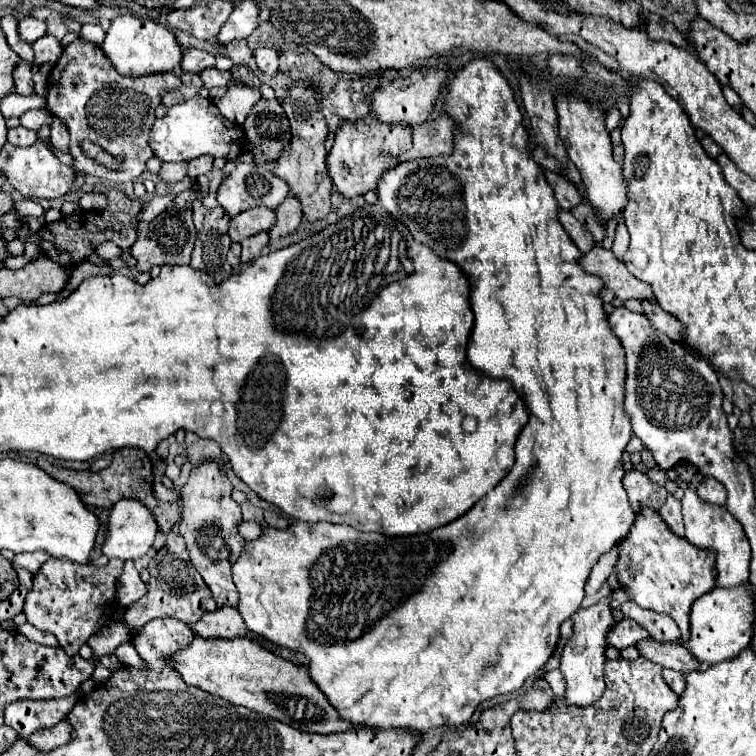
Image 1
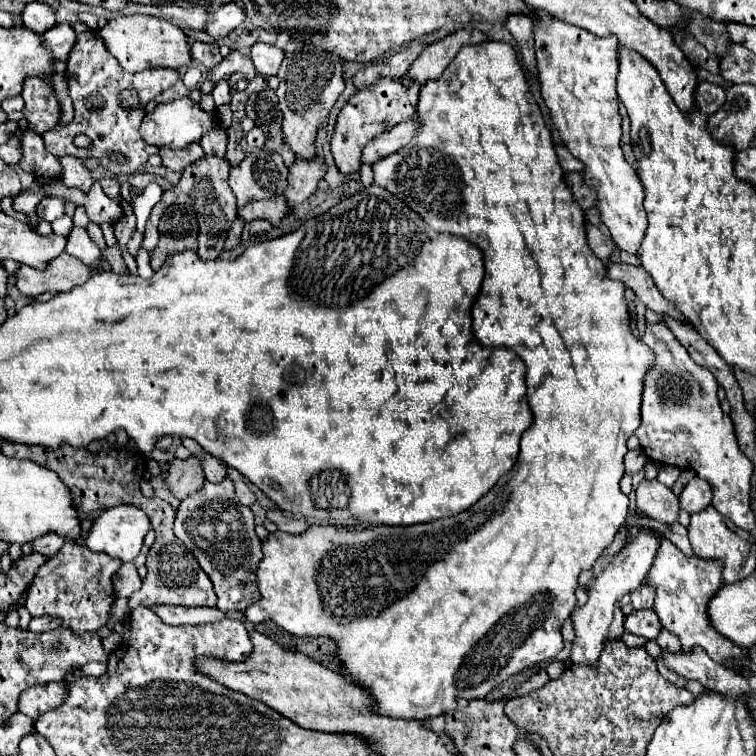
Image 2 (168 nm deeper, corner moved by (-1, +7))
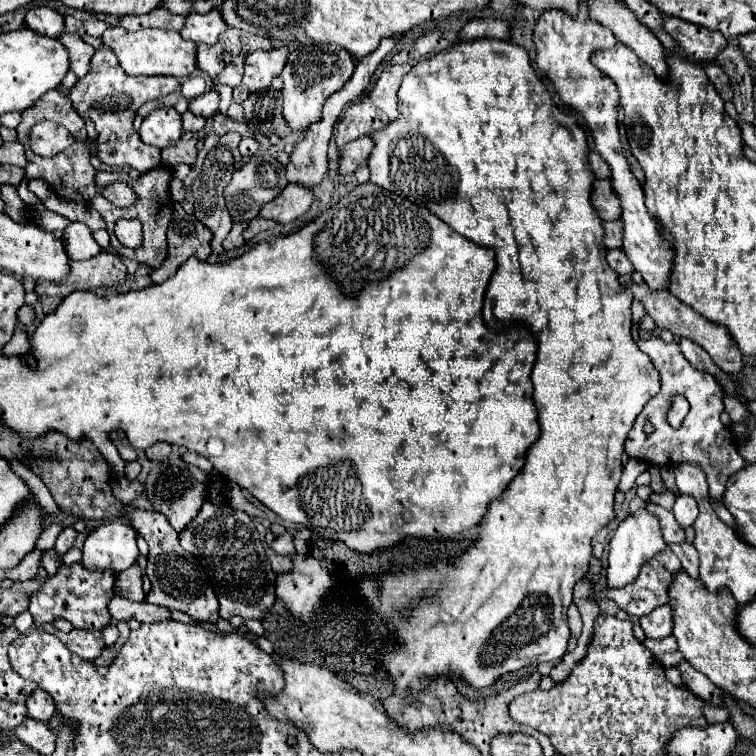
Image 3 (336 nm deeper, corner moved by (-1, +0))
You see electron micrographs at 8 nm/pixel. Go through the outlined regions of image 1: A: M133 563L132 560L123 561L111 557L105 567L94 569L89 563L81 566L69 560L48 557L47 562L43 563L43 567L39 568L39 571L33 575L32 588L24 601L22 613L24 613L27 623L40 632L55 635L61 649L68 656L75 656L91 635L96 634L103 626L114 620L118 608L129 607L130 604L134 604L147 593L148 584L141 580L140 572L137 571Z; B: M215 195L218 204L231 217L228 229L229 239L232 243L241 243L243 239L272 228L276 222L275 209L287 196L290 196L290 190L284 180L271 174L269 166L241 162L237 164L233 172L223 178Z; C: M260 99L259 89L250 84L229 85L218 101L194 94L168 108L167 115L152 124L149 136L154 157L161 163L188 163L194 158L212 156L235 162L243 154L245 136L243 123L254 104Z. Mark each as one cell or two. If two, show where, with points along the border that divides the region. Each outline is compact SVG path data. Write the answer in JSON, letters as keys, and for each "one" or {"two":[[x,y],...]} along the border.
{"A":{"two":[[125,561],[115,584],[115,599],[119,607]]},"B":{"two":[[274,210],[271,207],[258,205],[245,209],[231,217]]},"C":{"two":[[216,101],[216,107],[231,122],[241,126]]}}

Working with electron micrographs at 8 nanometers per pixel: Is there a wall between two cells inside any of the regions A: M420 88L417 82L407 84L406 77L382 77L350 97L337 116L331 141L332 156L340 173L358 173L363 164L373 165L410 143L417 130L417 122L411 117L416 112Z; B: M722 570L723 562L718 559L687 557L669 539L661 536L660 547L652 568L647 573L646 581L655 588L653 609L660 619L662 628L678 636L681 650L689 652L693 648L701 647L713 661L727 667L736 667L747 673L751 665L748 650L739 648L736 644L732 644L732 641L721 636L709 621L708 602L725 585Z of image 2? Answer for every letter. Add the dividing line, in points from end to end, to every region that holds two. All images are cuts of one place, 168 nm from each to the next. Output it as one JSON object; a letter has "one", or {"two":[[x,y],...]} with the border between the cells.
{"A":{"two":[[410,119],[404,119],[374,136],[361,149],[360,160],[363,163]]},"B":"one"}

